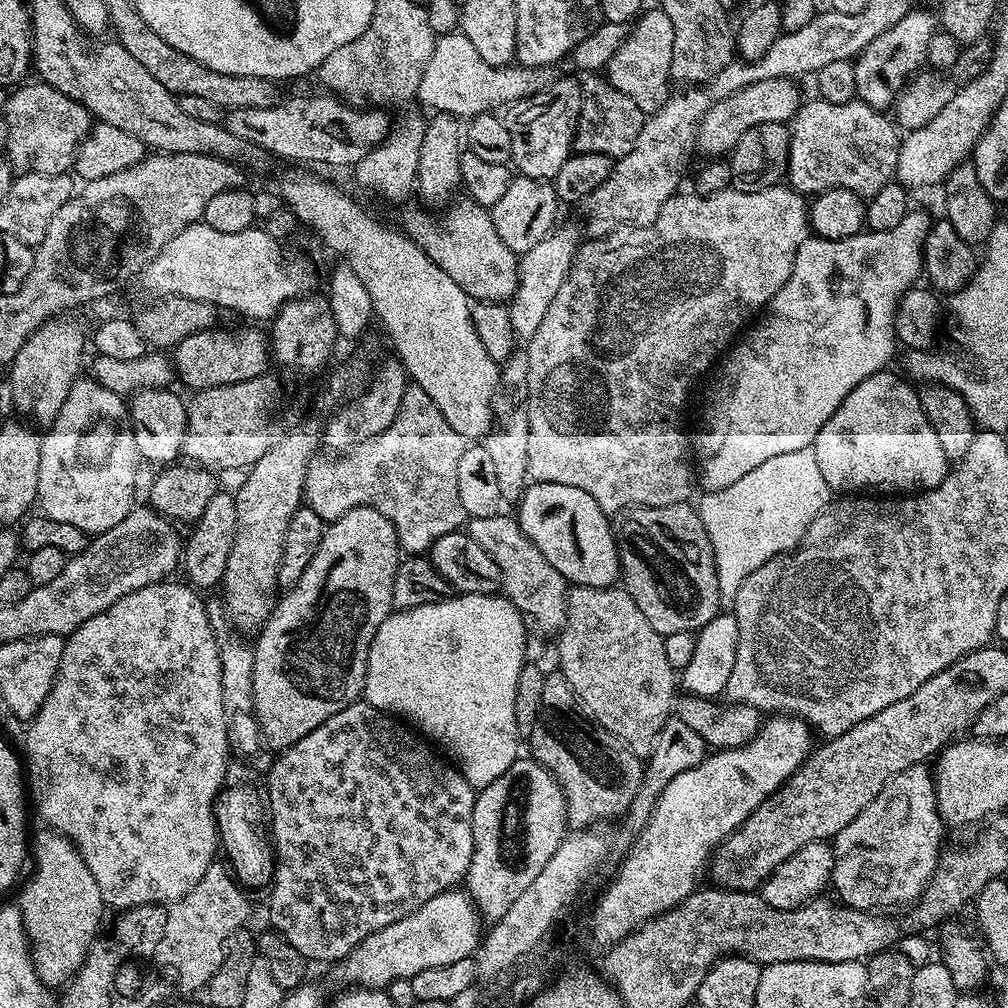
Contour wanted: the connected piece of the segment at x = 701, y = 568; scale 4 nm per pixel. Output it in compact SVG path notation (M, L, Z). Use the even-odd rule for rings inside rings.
M685 502L661 508L625 508L623 512L615 513L611 521L620 555L623 587L628 589L634 602L638 602L638 610L646 614L646 622L650 622L650 626L654 626L654 630L663 637L679 632L695 633L722 612L714 550L710 546L706 526L702 526L699 511L690 505Z

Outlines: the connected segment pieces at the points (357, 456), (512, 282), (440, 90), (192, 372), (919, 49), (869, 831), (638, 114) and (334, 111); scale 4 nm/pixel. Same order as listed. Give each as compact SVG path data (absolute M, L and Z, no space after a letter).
M409 383L394 422L390 422L390 426L386 426L382 434L355 444L335 458L320 454L309 462L303 503L326 522L342 518L342 514L346 514L351 508L378 510L386 514L386 518L390 518L398 534L401 549L405 553L427 553L432 544L442 538L442 534L450 534L465 527L462 498L458 498L458 462L465 447L466 437L455 432L446 422L446 418L442 418L442 410L434 406L430 394L426 394L426 390L422 390L418 385Z
M467 198L460 199L457 199L455 203L451 205L451 208L453 207L452 213L450 213L445 220L432 220L430 213L423 212L423 210L428 211L423 207L420 207L421 209L410 209L404 216L404 225L402 225L403 231L410 239L420 245L421 250L423 250L435 264L442 266L442 270L446 270L446 274L450 274L450 278L454 278L454 282L458 282L458 286L462 286L462 290L473 301L511 301L514 290L516 289L516 283L520 277L517 253L512 252L510 246L506 246L502 242L502 238L498 238L498 230L494 230L494 222L492 221L492 214L489 209L474 203L473 200Z
M455 30L444 35L437 35L434 50L430 54L430 62L426 62L426 70L422 70L422 82L418 82L415 99L420 100L422 107L433 108L431 110L433 113L471 118L483 112L500 110L503 104L511 106L541 91L540 72L541 69L536 66L509 66L507 68L490 66L488 62L482 62L482 54L474 50L470 38L466 38L463 31Z
M259 327L240 328L234 332L216 332L209 330L190 334L190 338L182 338L176 347L171 349L170 359L172 371L177 381L188 387L188 390L213 388L234 382L246 382L250 378L258 378L269 371L270 340L259 332Z
M913 10L906 14L906 18L894 22L890 30L878 34L878 38L874 38L870 46L863 48L854 60L854 82L860 101L881 110L888 110L891 104L895 105L899 101L900 91L917 75L916 71L920 67L925 67L930 50L930 38L937 30L938 20L933 13L931 16L928 12Z
M923 763L902 770L834 838L836 857L830 888L836 891L835 899L861 910L888 910L884 908L915 904L940 863L940 839L944 832L946 825L936 805L933 769Z
M588 74L582 80L580 97L580 117L576 123L575 151L590 154L606 154L619 158L634 150L634 142L638 142L638 134L642 130L646 113L634 106L622 90L614 90L614 86L600 74Z
M324 94L328 96L296 96L293 100L281 99L279 102L272 104L268 108L229 108L226 115L223 117L222 123L225 128L230 130L230 134L238 134L238 138L246 138L246 142L250 142L254 146L258 146L263 152L267 152L269 157L276 158L281 156L284 160L301 160L301 165L304 166L316 166L312 164L348 164L348 166L354 166L362 158L366 158L366 154L370 154L370 150L377 148L384 140L387 140L388 133L392 131L394 127L394 120L391 120L387 116L387 111L384 110L372 110L376 112L363 112L360 108L351 108L348 104L343 104L343 99L337 98L332 94Z

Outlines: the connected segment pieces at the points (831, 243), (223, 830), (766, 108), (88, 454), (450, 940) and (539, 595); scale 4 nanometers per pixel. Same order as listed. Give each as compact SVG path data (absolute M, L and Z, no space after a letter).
M909 210L906 218L902 218L902 222L898 222L898 226L894 226L894 230L882 230L881 232L865 230L856 236L841 240L827 240L812 234L802 242L802 246L798 246L798 254L794 258L794 270L790 274L790 278L786 280L786 286L782 286L782 290L778 290L778 294L774 294L766 311L759 317L760 325L753 332L745 331L723 353L722 359L719 361L720 377L716 380L716 393L712 396L712 404L708 404L704 408L704 429L694 436L690 444L691 451L694 453L694 464L698 469L698 480L699 483L700 480L704 483L703 491L705 493L717 492L726 486L734 486L734 482L738 482L738 478L742 478L742 474L750 474L750 470L754 470L754 466L762 466L762 462L766 462L770 458L778 458L778 454L794 454L803 448L812 448L818 438L818 430L822 430L822 426L826 426L826 422L830 422L830 418L836 413L838 406L842 406L846 394L850 394L850 390L854 390L854 386L858 386L858 382L866 382L866 378L885 371L891 365L888 363L891 362L896 348L898 349L896 305L919 281L916 279L921 279L924 271L924 239L929 227L930 219L928 220L926 213Z
M252 780L229 783L216 795L216 834L219 847L228 855L227 867L244 890L267 889L276 876L276 853L270 831L266 796Z
M783 76L782 78L766 78L762 82L754 82L724 100L713 103L712 108L700 119L696 133L695 147L700 148L712 158L720 158L731 153L732 147L754 126L762 122L778 122L783 124L791 121L800 109L802 95L795 79Z
M78 378L70 390L70 398L66 398L66 406L62 406L58 418L47 432L40 445L39 511L49 520L70 522L70 526L78 526L78 530L85 534L99 534L118 526L118 522L126 518L126 514L134 507L132 499L136 496L136 475L142 465L138 442L134 442L132 433L129 401L114 390L106 390L106 386L96 380Z
M449 890L439 892L430 902L418 906L406 918L398 922L390 922L390 926L382 926L370 938L362 938L354 950L335 965L332 976L340 986L355 986L358 988L374 988L377 990L387 989L390 982L395 980L411 980L414 974L422 974L422 970L430 970L430 966L450 966L450 962L462 962L462 958L477 955L482 939L482 917L476 908L475 901L464 890Z
M497 514L490 518L471 518L467 521L466 531L494 562L498 562L500 571L500 583L503 595L511 600L512 605L519 610L529 621L532 620L544 632L559 633L566 622L568 613L568 589L567 580L550 562L542 555L542 550L534 546L530 538L520 529L519 519L512 520L505 514Z

